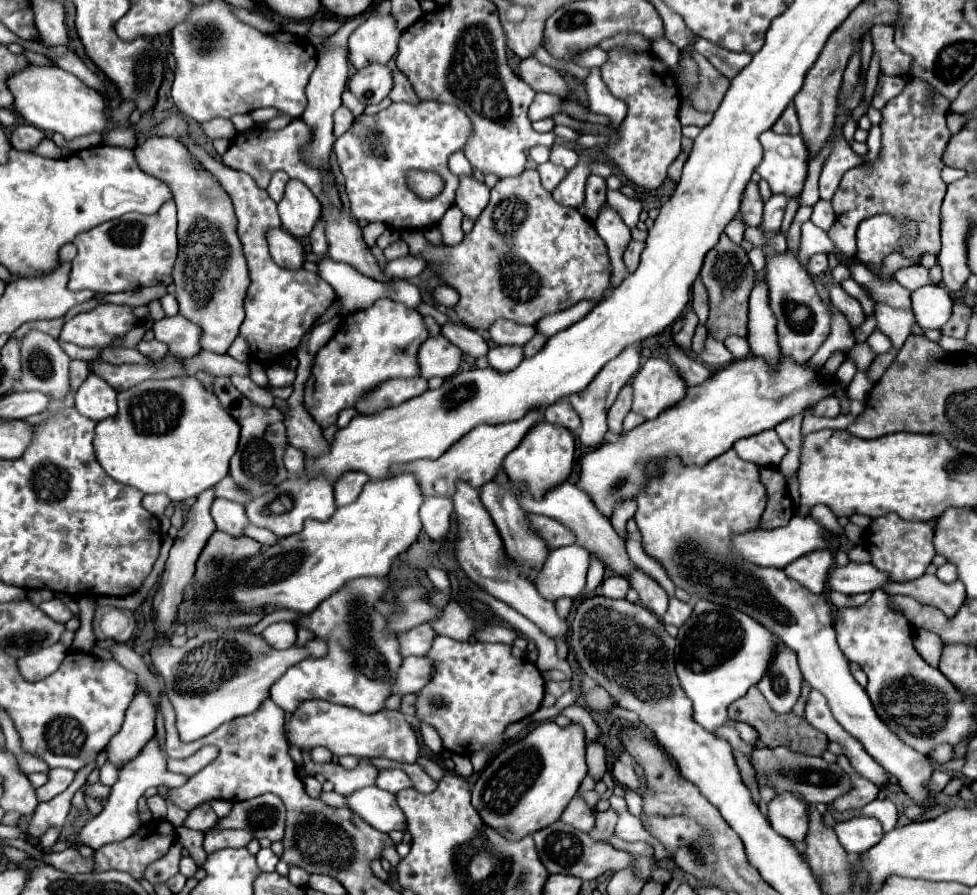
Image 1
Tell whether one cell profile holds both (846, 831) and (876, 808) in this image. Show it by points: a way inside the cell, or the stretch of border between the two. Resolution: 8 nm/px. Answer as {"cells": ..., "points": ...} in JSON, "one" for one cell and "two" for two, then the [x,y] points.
{"cells":"two","points":[[837,823],[847,822],[858,816],[874,817],[880,821],[885,833]]}

